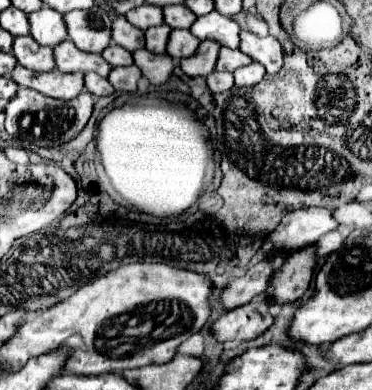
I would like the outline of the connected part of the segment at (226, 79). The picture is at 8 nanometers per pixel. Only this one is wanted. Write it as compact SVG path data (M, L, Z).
M213 71L207 75L207 87L213 91L213 93L221 93L221 91L227 91L233 87L233 73L227 73L227 71Z

